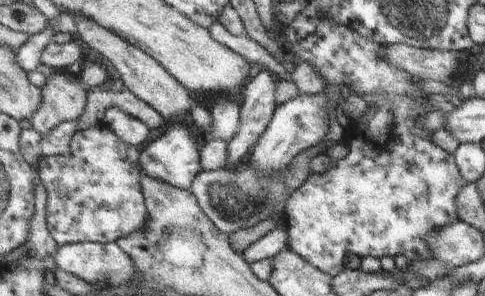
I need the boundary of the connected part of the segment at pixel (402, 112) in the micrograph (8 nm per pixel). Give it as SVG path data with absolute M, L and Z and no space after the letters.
M326 17L315 23L307 37L290 45L287 46L287 60L295 65L308 62L327 80L326 90L341 91L342 99L350 93L358 95L365 101L365 111L359 121L339 113L345 128L342 140L345 144L354 143L349 145L349 154L331 163L322 174L309 175L299 188L290 192L281 216L287 247L308 266L329 277L335 277L345 269L348 253L359 259L380 259L397 254L403 254L407 261L430 258L424 244L426 237L438 227L458 220L454 199L465 182L458 174L452 156L429 141L428 135L433 132L413 127L411 117L431 111L419 106L419 102L423 102L422 91L414 86L414 79L391 69L380 60L383 45L361 39L345 26L335 25Z

